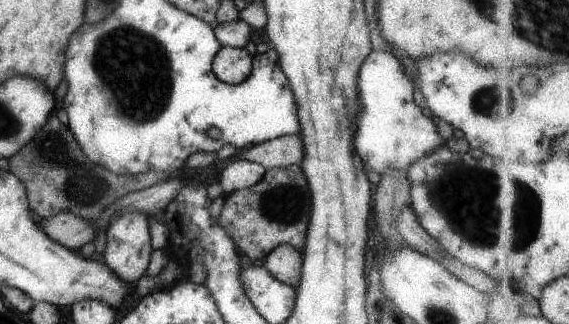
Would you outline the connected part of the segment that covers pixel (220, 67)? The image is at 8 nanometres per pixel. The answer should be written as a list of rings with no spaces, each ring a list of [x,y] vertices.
[[[220,46],[212,60],[213,74],[228,85],[243,83],[250,75],[252,59],[244,49]]]

